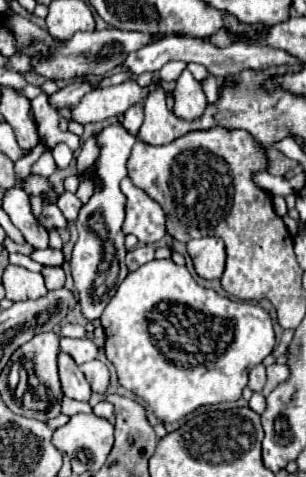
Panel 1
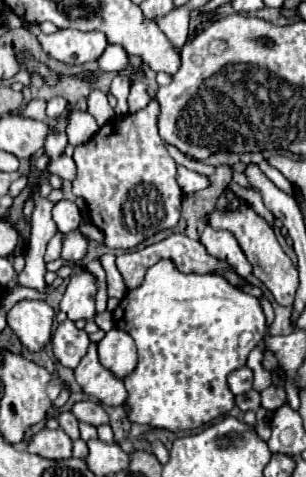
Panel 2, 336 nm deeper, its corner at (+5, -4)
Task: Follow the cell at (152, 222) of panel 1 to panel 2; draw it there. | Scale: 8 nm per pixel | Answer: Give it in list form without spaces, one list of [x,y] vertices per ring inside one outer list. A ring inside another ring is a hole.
[[[152,99],[146,109],[130,113],[126,117],[114,117],[110,123],[98,129],[98,133],[76,147],[76,179],[72,181],[72,193],[82,197],[88,205],[90,221],[104,233],[104,243],[110,249],[134,249],[144,239],[158,231],[172,229],[180,219],[180,187],[176,183],[176,163],[164,149],[164,141],[156,127],[158,103]]]

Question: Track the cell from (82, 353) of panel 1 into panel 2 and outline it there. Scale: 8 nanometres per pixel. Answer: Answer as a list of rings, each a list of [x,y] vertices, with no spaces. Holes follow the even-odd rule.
[[[72,321],[58,325],[52,335],[54,357],[64,367],[70,367],[70,369],[74,369],[80,363],[80,359],[86,355],[88,345],[90,345],[88,335],[82,329],[76,329],[76,325]]]

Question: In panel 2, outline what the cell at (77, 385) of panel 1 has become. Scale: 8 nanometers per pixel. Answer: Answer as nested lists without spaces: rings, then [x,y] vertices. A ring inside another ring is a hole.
[[[78,401],[74,403],[72,407],[72,413],[78,421],[84,421],[84,423],[90,423],[90,425],[102,425],[102,423],[108,423],[108,415],[106,411],[102,409],[100,403],[94,403],[94,401]]]

